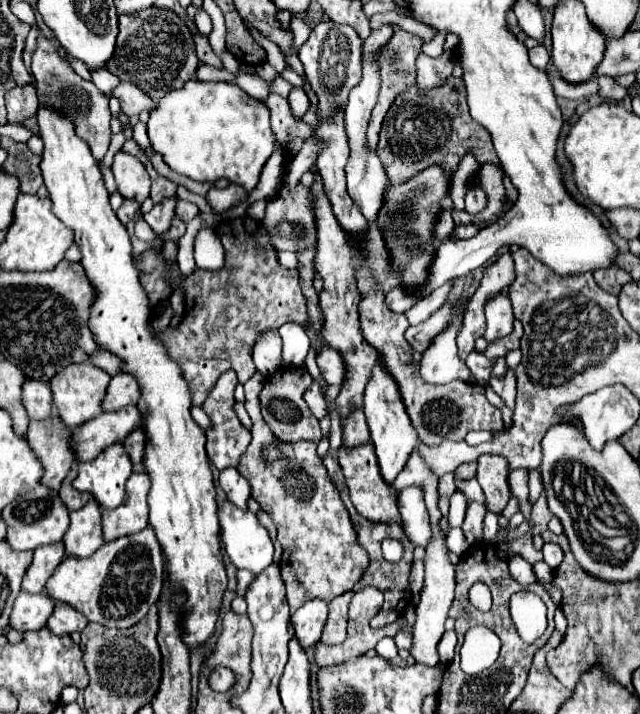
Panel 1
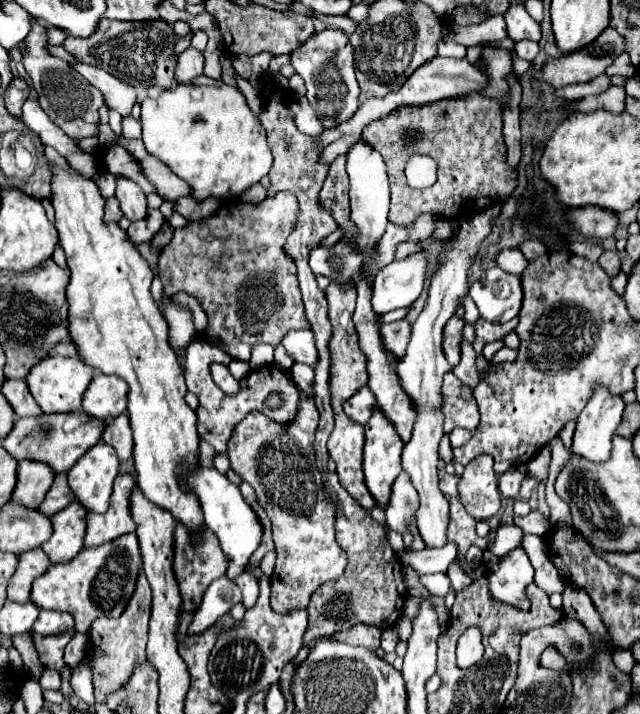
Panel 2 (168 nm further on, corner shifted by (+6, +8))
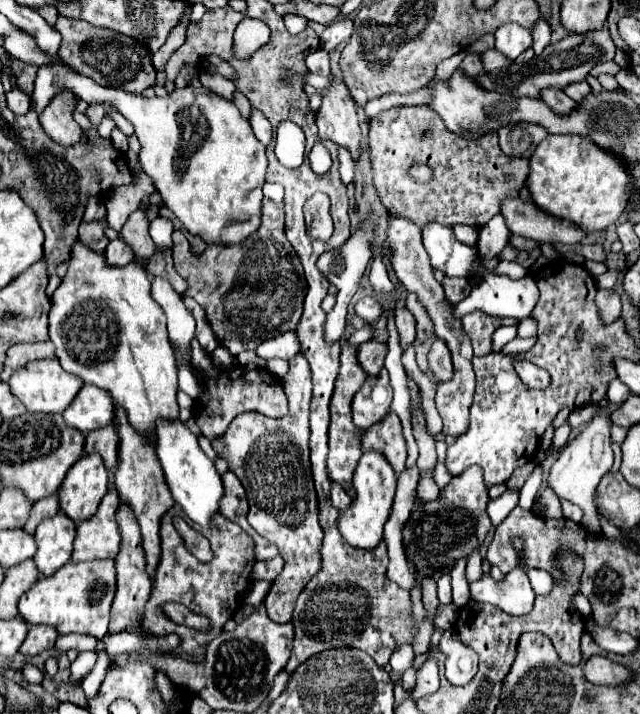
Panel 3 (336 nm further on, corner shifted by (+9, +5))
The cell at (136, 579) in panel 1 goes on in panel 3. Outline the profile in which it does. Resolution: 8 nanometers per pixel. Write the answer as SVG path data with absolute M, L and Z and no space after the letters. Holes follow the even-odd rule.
M97 559L85 563L65 563L57 573L49 577L41 577L33 583L33 587L23 593L19 599L19 613L29 625L55 625L55 629L65 633L87 633L97 639L103 639L107 633L109 611L113 605L113 595L117 589L115 579L115 561L113 559Z

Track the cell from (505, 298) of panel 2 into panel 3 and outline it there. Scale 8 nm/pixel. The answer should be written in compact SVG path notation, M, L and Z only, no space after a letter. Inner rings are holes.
M483 273L475 279L471 279L471 293L461 303L455 305L455 315L463 317L465 313L481 311L489 317L513 317L513 319L525 319L533 311L535 303L539 299L539 289L535 285L535 279L531 275L523 279L511 279L507 275L495 275L495 273Z

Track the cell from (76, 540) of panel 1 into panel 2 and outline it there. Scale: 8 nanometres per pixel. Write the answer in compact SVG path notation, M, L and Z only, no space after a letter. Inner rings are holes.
M72 502L68 508L56 512L52 518L52 538L42 544L42 550L52 564L72 560L84 548L86 510L80 502Z

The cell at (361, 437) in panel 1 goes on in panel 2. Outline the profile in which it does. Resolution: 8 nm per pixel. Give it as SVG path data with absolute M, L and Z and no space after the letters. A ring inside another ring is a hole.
M368 386L360 388L352 398L346 400L344 404L344 412L348 418L356 420L358 424L366 424L372 416L372 410L376 408L376 396L372 394L372 390Z

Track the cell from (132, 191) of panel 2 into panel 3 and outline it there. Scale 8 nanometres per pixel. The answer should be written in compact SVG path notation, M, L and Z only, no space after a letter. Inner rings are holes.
M137 209L129 219L125 221L125 227L121 229L121 237L133 247L135 259L145 259L155 253L155 243L149 235L149 219L145 209Z

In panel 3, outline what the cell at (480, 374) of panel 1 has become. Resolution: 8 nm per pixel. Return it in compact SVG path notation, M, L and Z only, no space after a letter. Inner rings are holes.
M499 327L493 333L493 343L491 343L493 353L499 353L505 343L509 343L511 339L515 339L515 335L517 335L517 327Z

